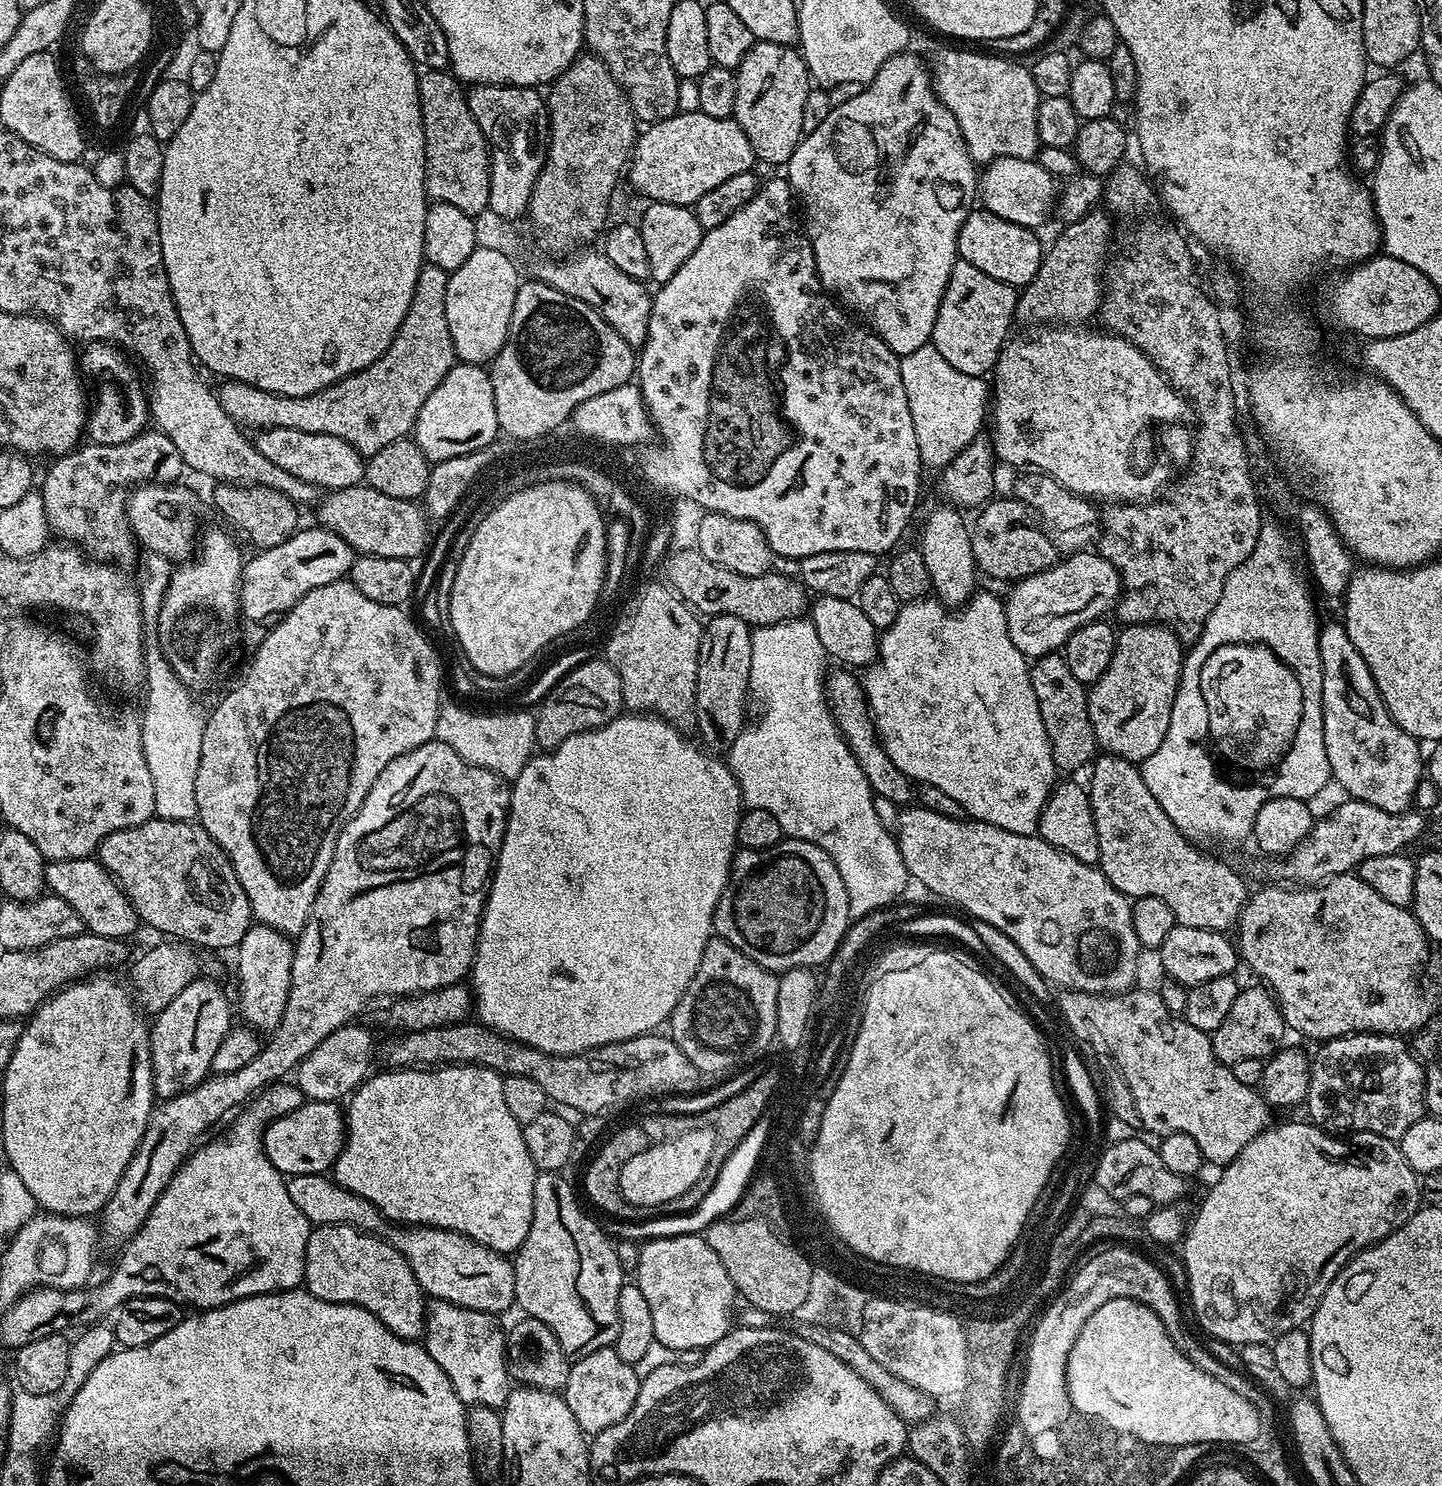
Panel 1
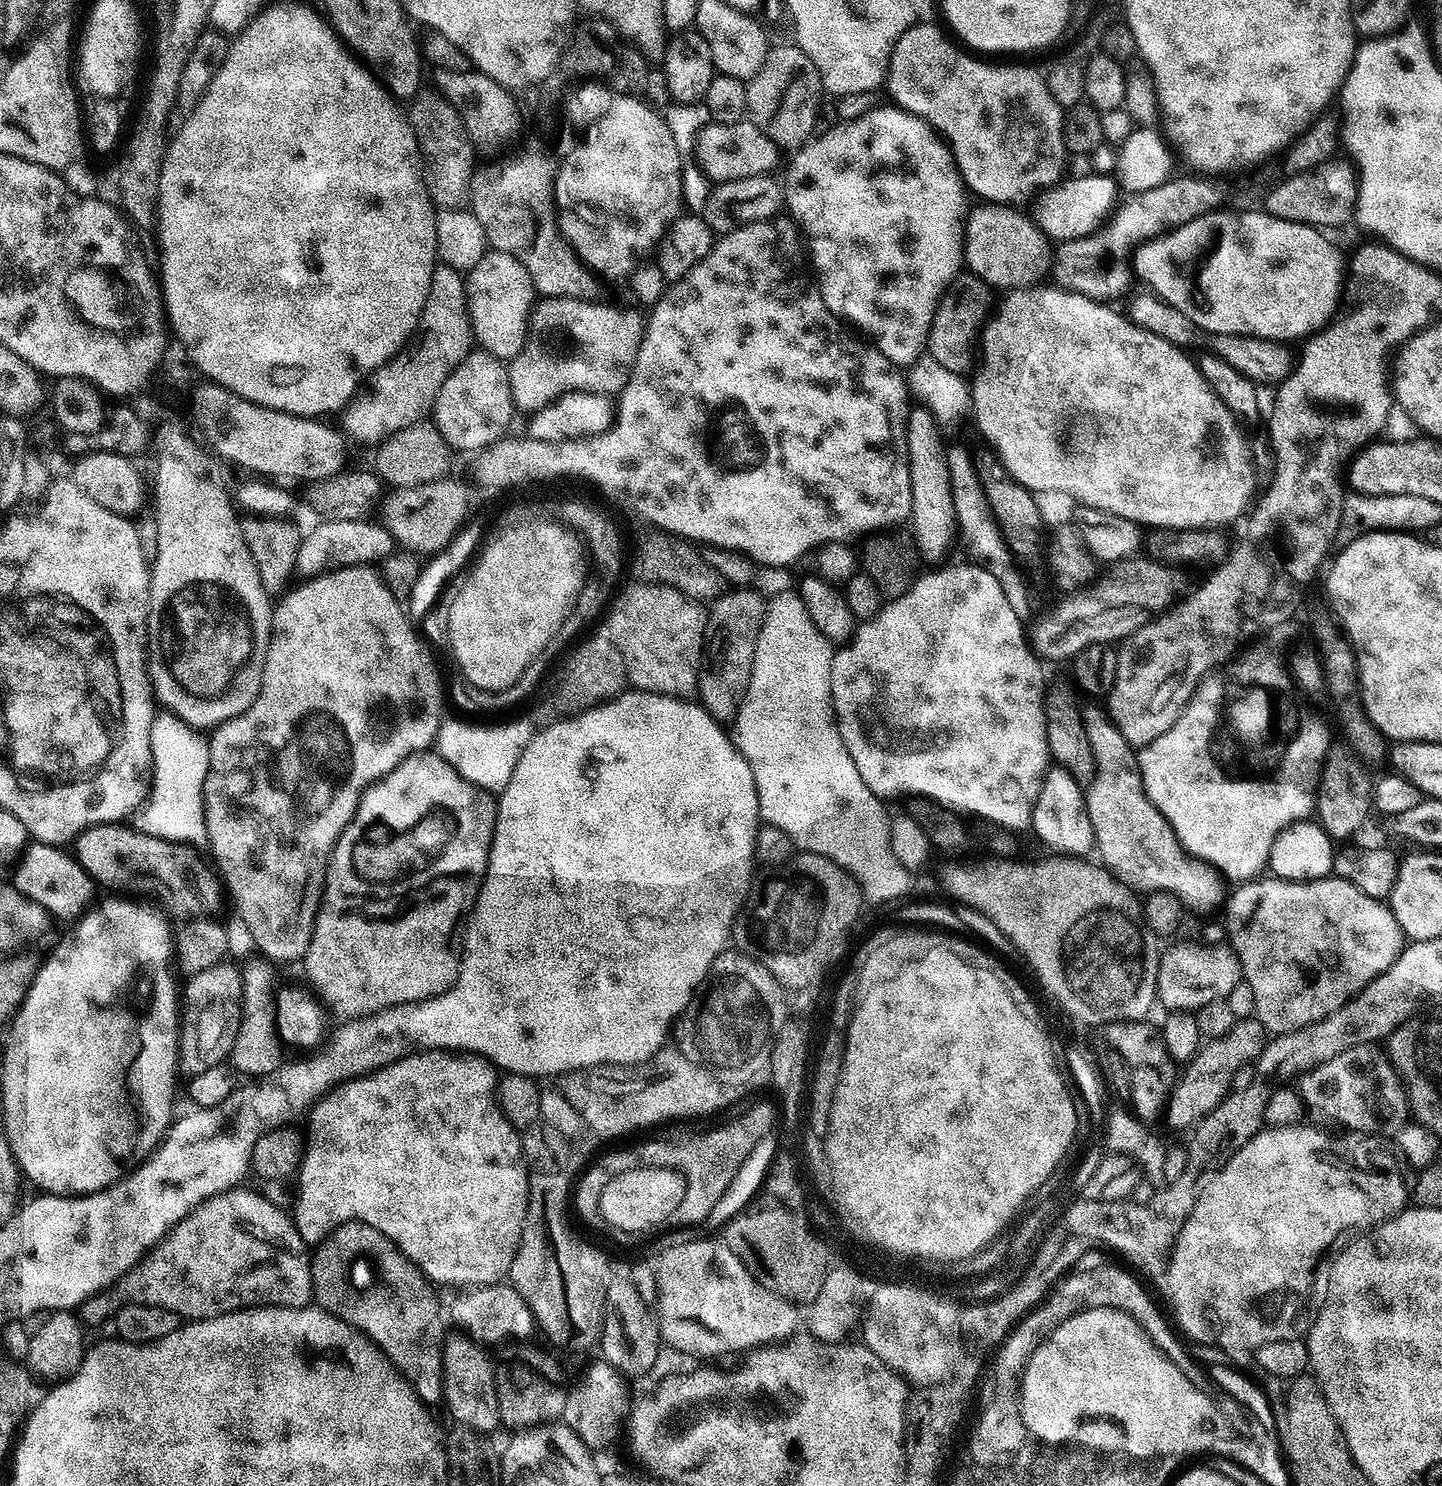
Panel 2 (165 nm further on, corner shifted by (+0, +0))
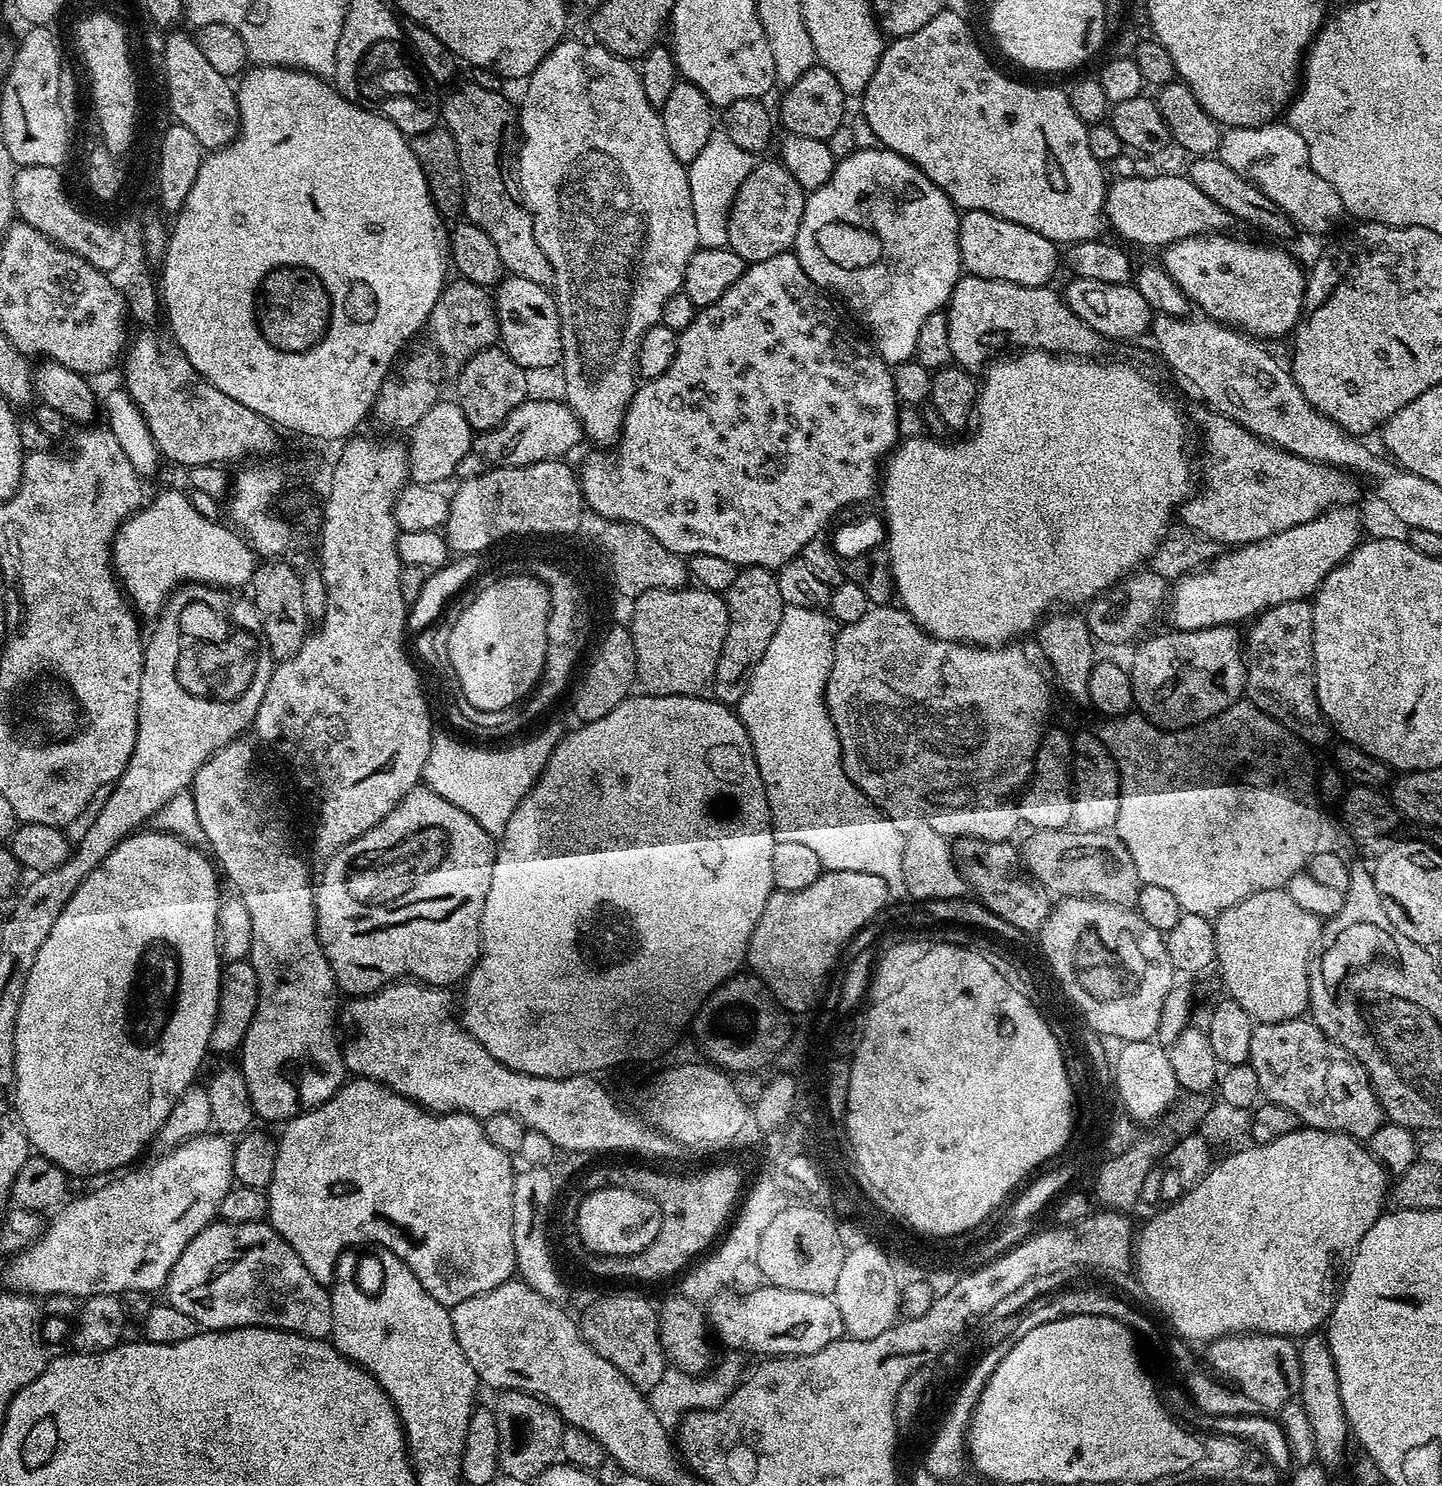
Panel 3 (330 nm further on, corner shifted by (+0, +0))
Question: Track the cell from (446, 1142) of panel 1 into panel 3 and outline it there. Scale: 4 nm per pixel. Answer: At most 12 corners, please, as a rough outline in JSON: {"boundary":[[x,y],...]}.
{"boundary":[[349,1079],[267,1223],[319,1284],[385,1248],[451,1310],[516,1272],[513,1157]]}

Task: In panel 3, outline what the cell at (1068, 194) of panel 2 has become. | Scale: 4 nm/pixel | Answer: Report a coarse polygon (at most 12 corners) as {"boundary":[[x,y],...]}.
{"boundary":[[1187,175],[1111,181],[1104,219],[1163,249],[1230,217]]}

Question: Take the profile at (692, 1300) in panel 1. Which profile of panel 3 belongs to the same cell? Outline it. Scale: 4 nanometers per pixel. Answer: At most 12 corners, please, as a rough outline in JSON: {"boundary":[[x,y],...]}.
{"boundary":[[771,1286],[711,1297],[717,1341],[764,1358],[845,1335],[835,1299]]}

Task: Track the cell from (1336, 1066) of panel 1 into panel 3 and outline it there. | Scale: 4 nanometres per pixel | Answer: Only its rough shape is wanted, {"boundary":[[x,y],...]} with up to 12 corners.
{"boundary":[[1311,1019],[1256,1024],[1248,1065],[1303,1127],[1367,1142],[1364,1067]]}

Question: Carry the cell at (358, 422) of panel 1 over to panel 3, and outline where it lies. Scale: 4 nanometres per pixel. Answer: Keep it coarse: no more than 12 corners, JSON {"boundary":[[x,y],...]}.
{"boundary":[[449,279],[428,315],[443,367],[497,343],[493,293]]}

